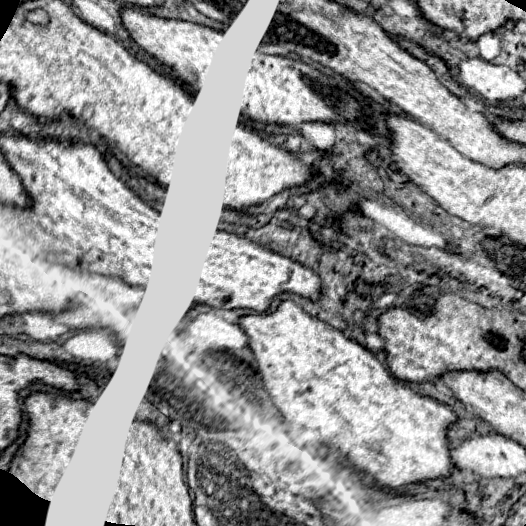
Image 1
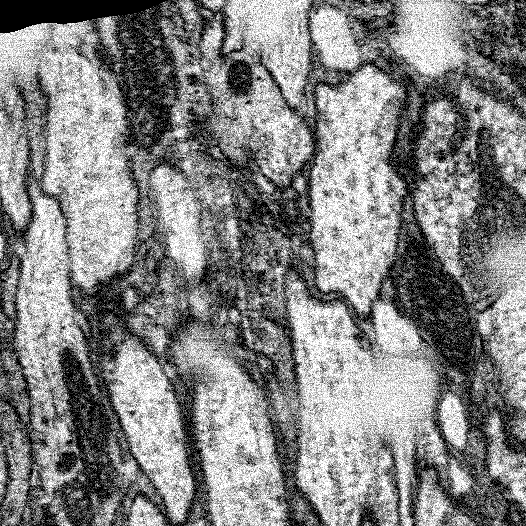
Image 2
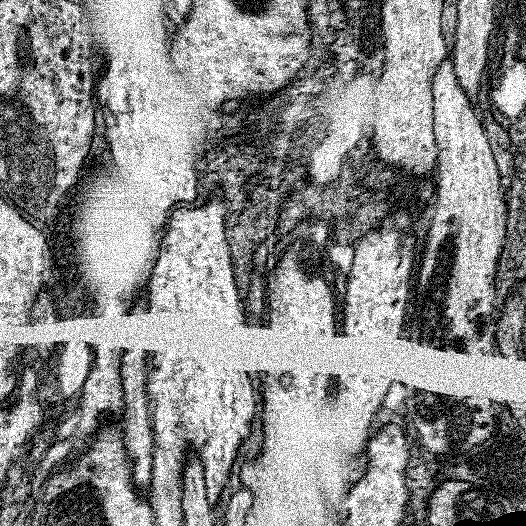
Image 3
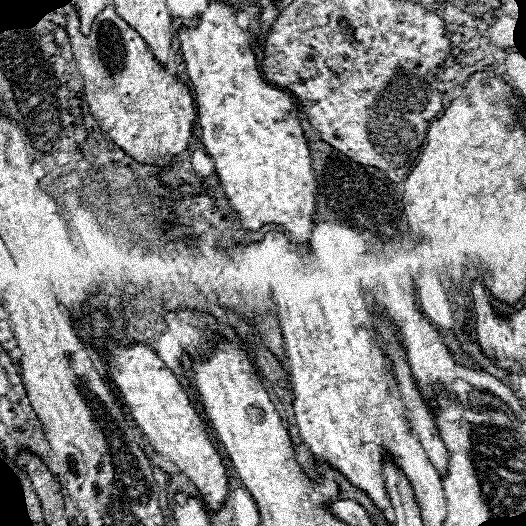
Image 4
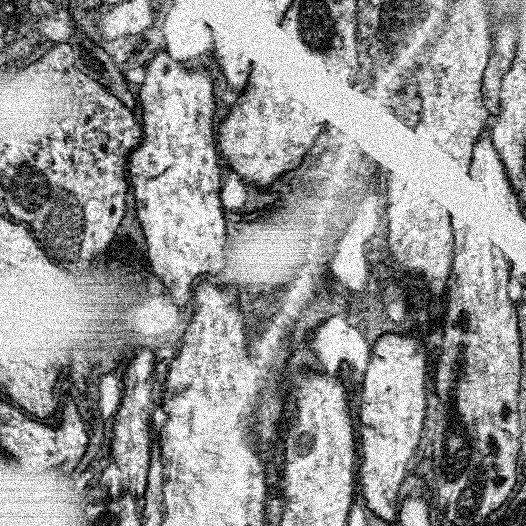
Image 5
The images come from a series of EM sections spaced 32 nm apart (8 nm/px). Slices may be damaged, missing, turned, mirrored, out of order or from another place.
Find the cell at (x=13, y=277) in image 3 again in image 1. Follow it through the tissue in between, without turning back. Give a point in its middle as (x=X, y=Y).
(x=129, y=493)

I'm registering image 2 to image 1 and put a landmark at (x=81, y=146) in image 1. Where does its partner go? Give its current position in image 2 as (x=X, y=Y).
(x=307, y=486)

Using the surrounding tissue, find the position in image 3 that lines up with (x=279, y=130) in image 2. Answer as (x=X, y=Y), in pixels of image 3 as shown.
(x=201, y=39)

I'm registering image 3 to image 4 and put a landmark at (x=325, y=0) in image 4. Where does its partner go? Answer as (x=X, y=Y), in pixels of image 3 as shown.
(x=29, y=4)

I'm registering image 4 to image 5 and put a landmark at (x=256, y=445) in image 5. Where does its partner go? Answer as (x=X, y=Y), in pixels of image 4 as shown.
(x=291, y=396)

